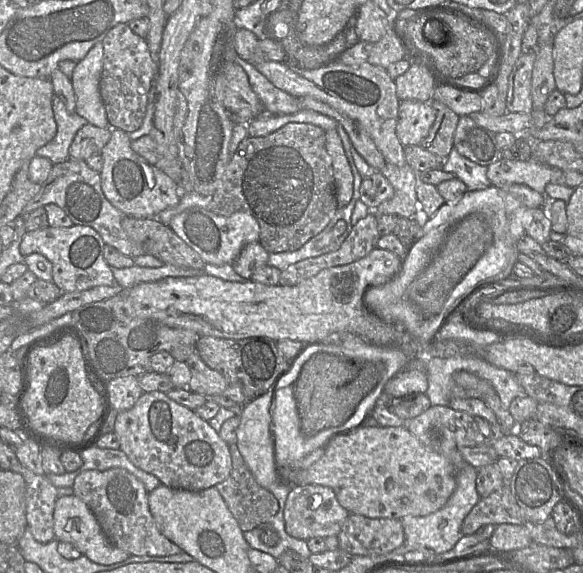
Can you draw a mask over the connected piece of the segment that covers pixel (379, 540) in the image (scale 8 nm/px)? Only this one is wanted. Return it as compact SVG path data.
M349 514L338 534L339 549L351 556L381 557L405 540L400 519L369 518Z

